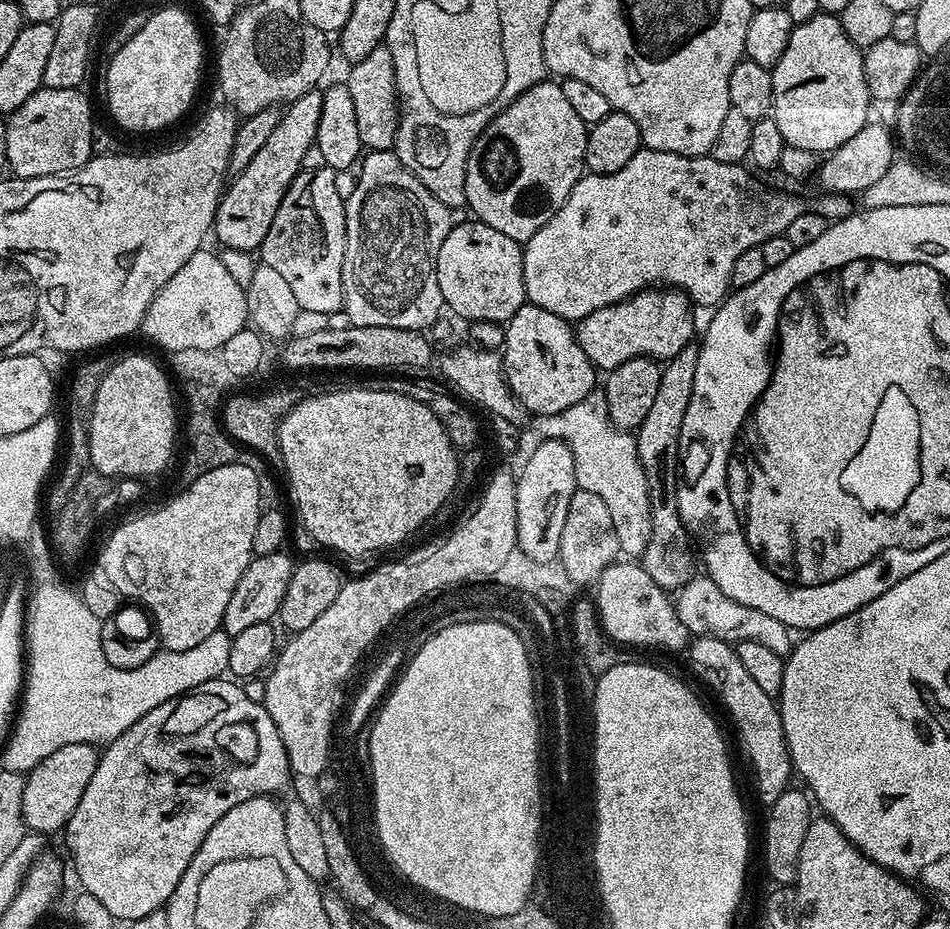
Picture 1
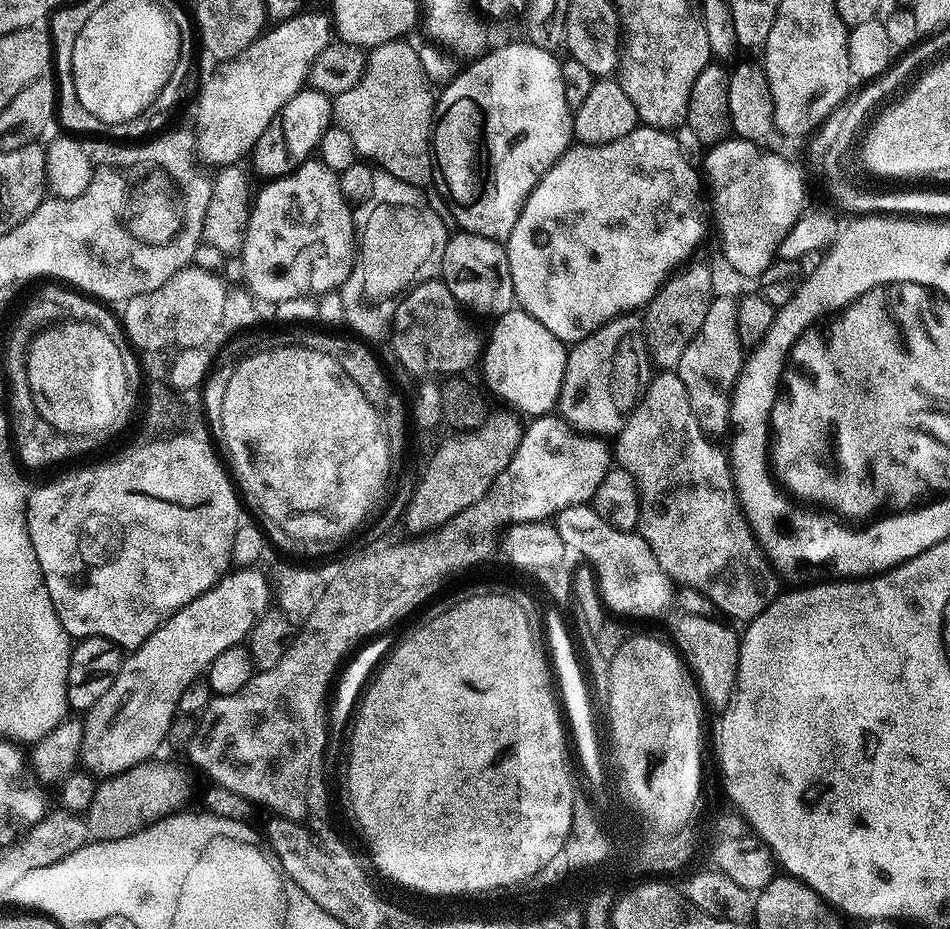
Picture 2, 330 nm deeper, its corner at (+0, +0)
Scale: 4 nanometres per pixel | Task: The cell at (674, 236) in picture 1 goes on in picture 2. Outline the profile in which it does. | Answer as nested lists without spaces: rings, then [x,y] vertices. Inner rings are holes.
[[[638,126],[634,131],[630,133],[626,138],[618,138],[618,142],[610,142],[609,144],[582,144],[577,143],[575,146],[567,148],[562,154],[562,158],[558,158],[558,162],[554,162],[554,166],[550,166],[550,170],[545,176],[540,179],[538,186],[530,194],[530,198],[526,202],[526,206],[522,210],[522,214],[518,218],[518,222],[514,222],[514,230],[510,230],[506,241],[506,251],[508,254],[508,261],[510,262],[510,274],[512,275],[512,281],[514,282],[514,294],[516,295],[516,304],[519,307],[524,308],[531,316],[538,318],[538,322],[542,322],[542,326],[546,326],[552,334],[558,339],[563,340],[565,344],[571,346],[578,343],[580,340],[584,340],[592,332],[597,332],[603,324],[607,324],[609,320],[613,320],[615,316],[623,316],[625,314],[635,313],[637,310],[643,309],[654,298],[654,294],[661,288],[665,282],[667,282],[669,276],[677,271],[681,266],[687,265],[689,261],[693,259],[691,257],[696,252],[696,247],[704,240],[704,231],[710,228],[710,224],[704,221],[704,208],[700,205],[700,180],[702,184],[702,176],[690,161],[684,157],[684,152],[680,149],[680,144],[675,140],[671,131],[662,128],[650,128],[647,126]]]

